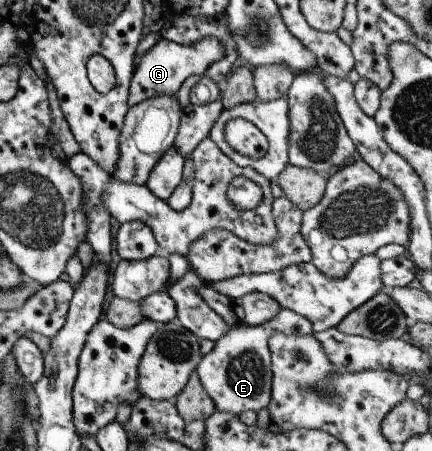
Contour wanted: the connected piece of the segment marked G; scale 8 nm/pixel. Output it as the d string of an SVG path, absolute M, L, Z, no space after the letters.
M214 36L201 37L198 41L185 45L161 37L155 45L139 58L130 82L128 105L133 108L147 99L160 95L177 96L178 90L186 78L195 76L195 74L201 77L210 74L212 64L220 61L225 55L224 44Z

